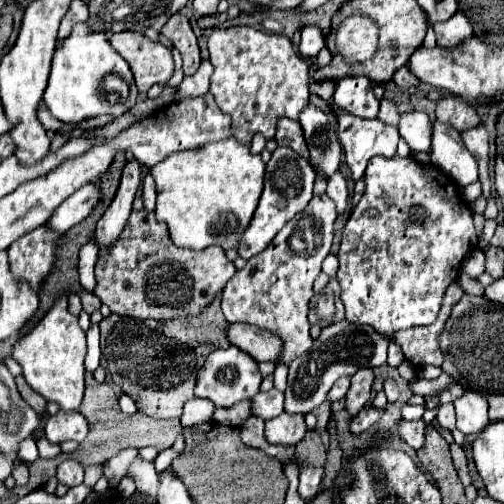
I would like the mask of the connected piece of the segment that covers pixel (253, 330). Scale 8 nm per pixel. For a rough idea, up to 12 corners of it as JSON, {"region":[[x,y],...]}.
{"region":[[229,323],[225,337],[255,361],[275,361],[281,341],[247,323]]}

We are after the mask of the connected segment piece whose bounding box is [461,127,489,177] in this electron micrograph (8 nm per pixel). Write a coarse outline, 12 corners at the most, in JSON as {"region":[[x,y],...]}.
{"region":[[465,131],[465,147],[477,159],[481,175],[489,169],[489,133]]}

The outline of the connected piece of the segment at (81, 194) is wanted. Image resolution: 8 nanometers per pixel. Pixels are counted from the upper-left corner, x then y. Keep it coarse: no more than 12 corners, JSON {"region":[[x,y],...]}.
{"region":[[97,183],[81,187],[55,209],[47,225],[65,233],[93,211]]}

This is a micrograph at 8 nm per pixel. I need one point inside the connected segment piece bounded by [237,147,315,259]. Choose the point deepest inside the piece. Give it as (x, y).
(289, 177)

